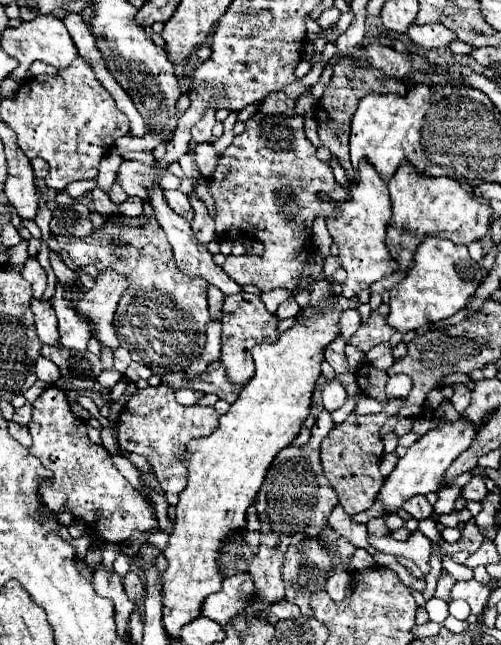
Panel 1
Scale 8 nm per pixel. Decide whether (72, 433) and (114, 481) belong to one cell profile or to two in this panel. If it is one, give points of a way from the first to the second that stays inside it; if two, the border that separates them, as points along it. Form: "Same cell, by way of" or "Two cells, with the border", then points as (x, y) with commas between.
Same cell, by way of (95, 457)

